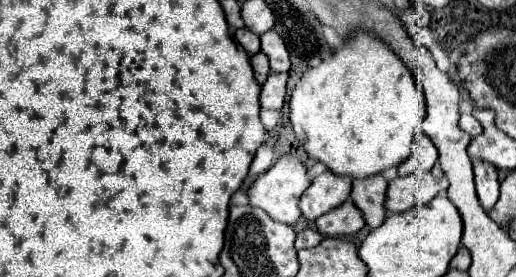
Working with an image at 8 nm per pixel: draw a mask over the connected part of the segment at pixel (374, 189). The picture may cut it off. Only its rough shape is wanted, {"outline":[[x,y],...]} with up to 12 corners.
{"outline":[[356,179],[352,201],[370,229],[386,217],[386,179]]}

